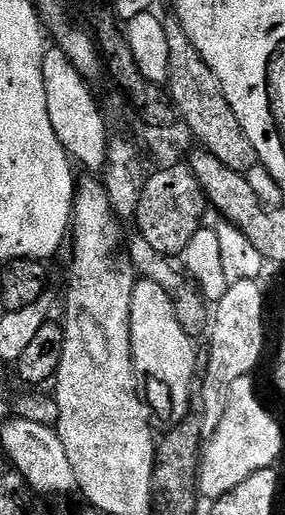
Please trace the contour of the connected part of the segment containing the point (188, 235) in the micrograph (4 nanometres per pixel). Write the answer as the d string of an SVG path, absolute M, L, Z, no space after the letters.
M174 165L171 169L162 169L143 180L136 209L132 214L133 228L156 252L178 255L203 224L202 205L204 194L188 172L187 166Z

